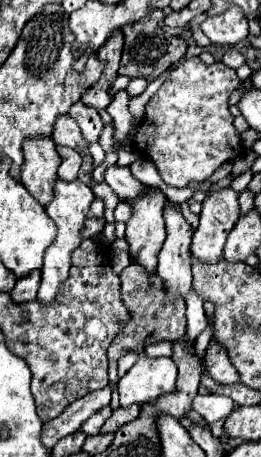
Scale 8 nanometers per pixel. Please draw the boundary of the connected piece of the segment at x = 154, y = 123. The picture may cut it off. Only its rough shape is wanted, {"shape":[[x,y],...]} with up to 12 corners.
{"shape":[[174,66],[134,142],[168,186],[244,150],[236,70]]}

